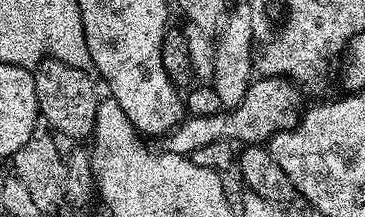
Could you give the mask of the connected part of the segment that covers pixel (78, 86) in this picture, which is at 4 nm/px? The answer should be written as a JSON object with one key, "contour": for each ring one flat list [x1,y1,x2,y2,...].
{"contour":[[46,58,38,62,32,73,35,82,35,96,38,97,38,112,44,125,60,135,62,139,88,139,95,128,95,112,99,101,98,83,96,81,93,83,86,71,71,68,54,58]]}

